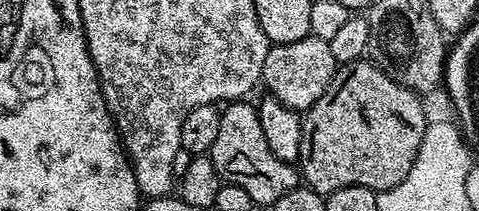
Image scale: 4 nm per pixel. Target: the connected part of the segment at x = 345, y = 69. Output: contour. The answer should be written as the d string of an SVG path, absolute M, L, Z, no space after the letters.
M370 59L340 64L329 87L325 87L325 95L302 114L301 155L297 162L302 184L324 195L354 185L376 191L397 187L409 175L409 167L413 167L413 159L421 151L421 139L425 139L429 116L423 110L423 101L420 94L394 81Z

